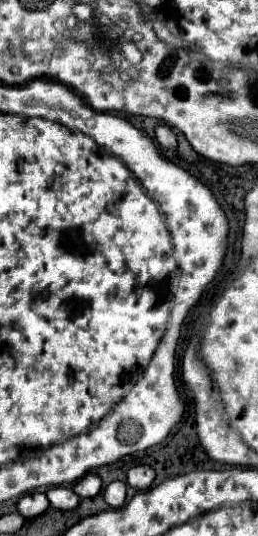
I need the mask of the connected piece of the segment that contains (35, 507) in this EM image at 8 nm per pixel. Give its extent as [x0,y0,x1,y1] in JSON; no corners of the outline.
[18,491,48,519]

